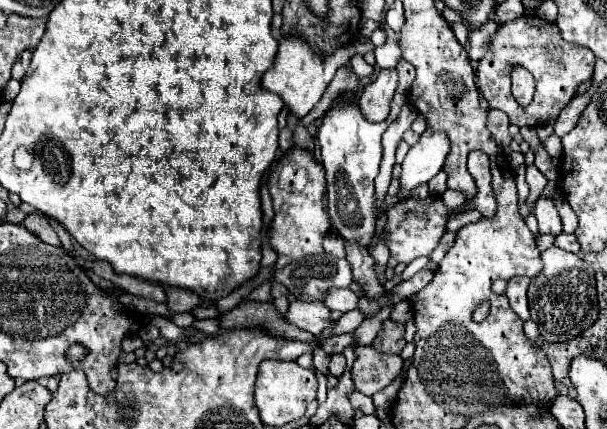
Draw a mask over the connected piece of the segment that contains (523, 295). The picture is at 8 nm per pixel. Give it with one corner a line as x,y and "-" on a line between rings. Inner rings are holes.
513,276
507,286
507,298
511,308
519,314
521,320
529,320
529,306
527,306
527,286
529,278
527,276

